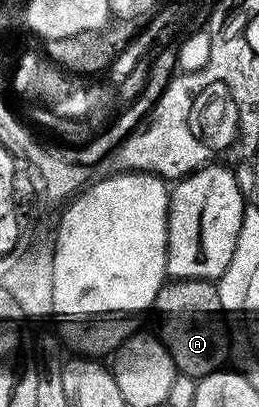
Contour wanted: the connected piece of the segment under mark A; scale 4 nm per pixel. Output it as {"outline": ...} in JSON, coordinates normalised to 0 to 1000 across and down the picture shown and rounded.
{"outline":[[[660,686],[633,693],[606,720],[591,774],[614,781],[606,821],[645,853],[645,865],[668,877],[680,914],[695,921],[737,921],[757,936],[788,921],[849,909],[892,862],[892,843],[876,835],[876,794],[869,767],[853,749],[842,703],[792,686]]]}

